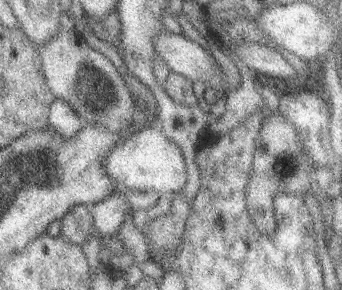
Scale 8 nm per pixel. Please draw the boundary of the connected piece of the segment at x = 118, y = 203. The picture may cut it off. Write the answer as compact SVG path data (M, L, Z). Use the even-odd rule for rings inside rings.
M110 193L103 200L91 205L90 211L95 232L103 237L109 237L120 229L124 212L127 211L127 203L123 196Z

